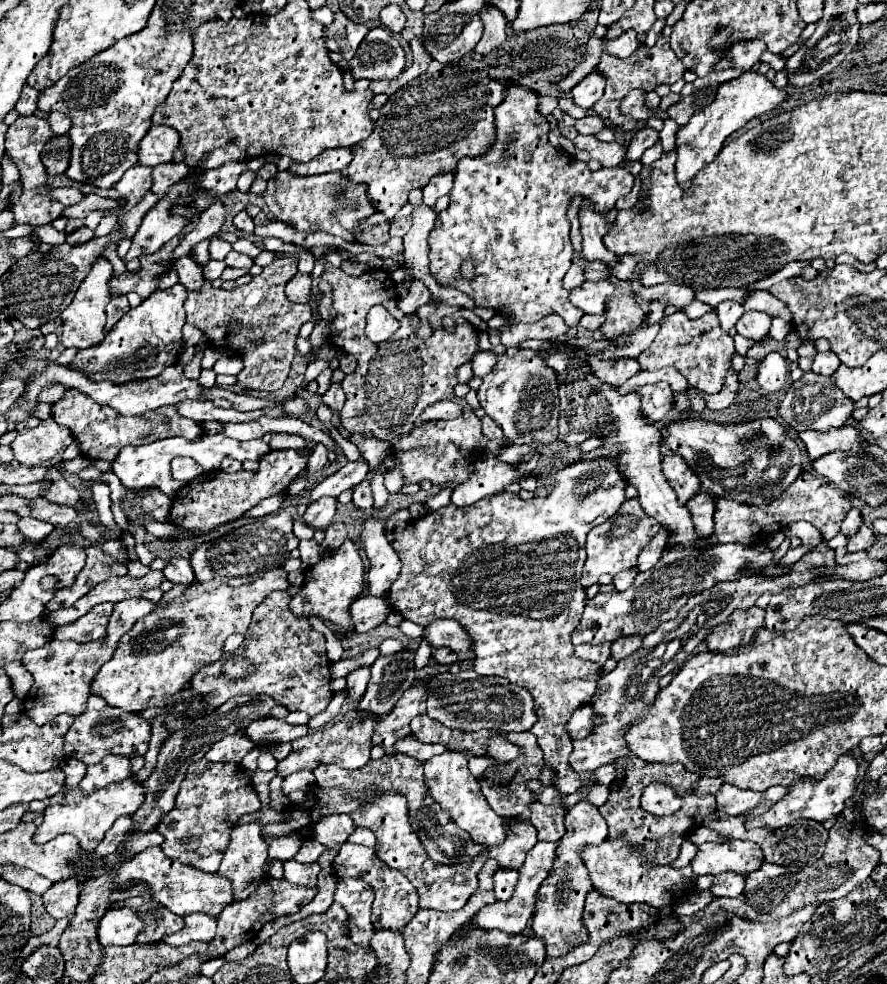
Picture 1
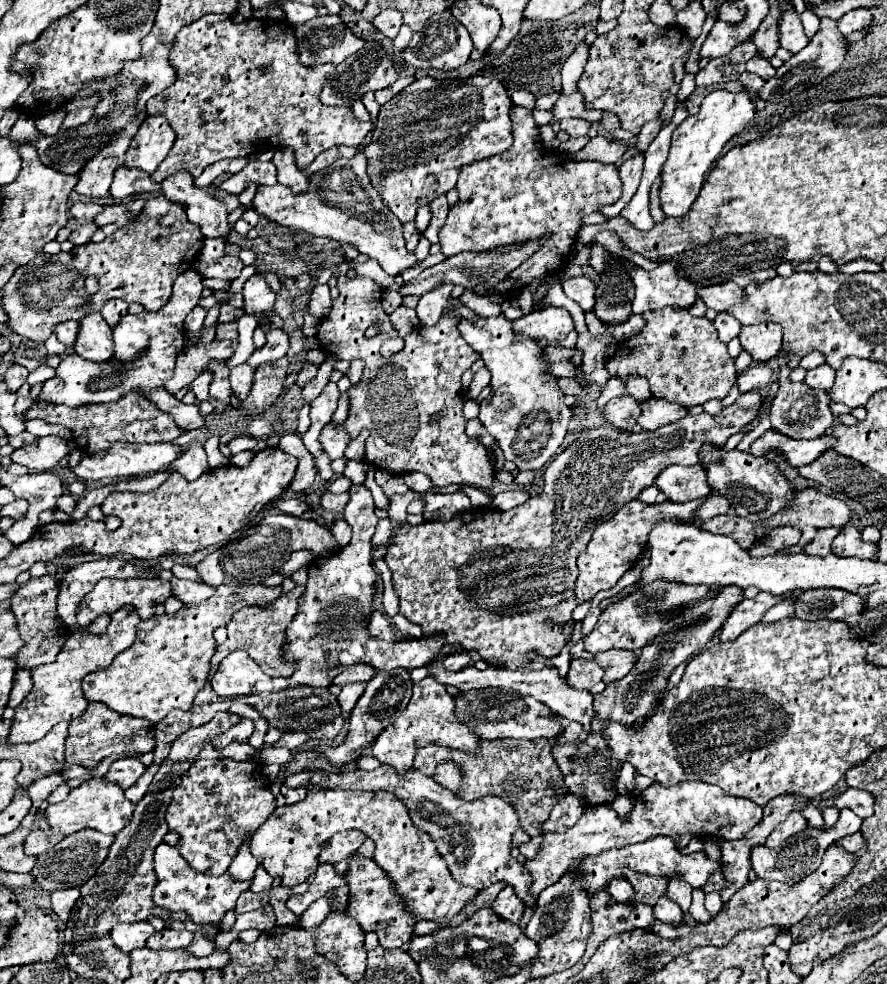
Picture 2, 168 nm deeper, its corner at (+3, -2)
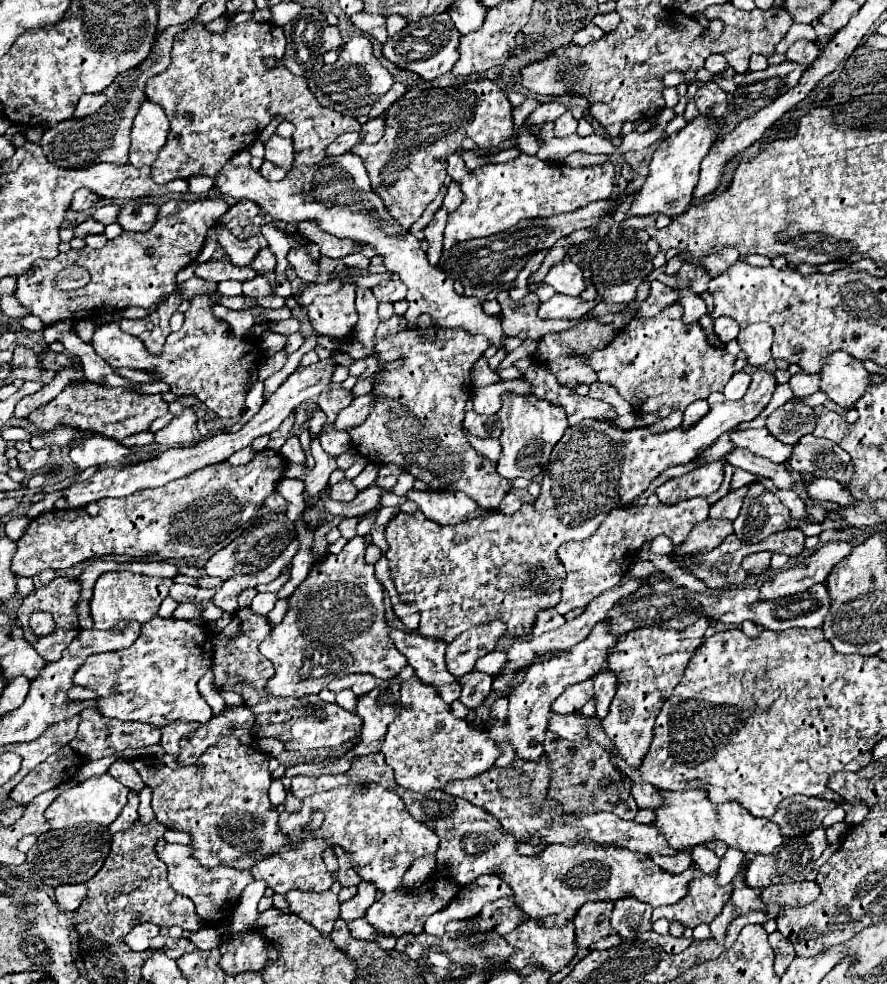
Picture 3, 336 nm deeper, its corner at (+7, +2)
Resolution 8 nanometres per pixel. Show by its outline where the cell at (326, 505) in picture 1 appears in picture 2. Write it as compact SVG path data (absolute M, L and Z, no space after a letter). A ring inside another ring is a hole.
M341 492L341 494L331 494L325 498L321 498L321 506L323 510L329 510L329 512L341 512L349 502L349 492Z

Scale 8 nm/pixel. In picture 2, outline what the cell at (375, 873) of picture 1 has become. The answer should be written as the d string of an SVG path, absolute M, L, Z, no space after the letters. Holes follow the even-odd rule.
M353 854L349 858L349 872L345 874L345 880L351 890L347 914L361 926L361 930L375 932L383 948L407 948L415 924L411 924L411 916L403 912L403 904L395 900L395 894L391 892L391 880L383 876L383 870L373 860Z

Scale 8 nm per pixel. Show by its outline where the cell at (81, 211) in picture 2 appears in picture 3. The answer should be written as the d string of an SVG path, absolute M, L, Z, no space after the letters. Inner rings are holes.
M105 204L105 206L97 208L91 218L99 220L101 224L111 224L117 220L117 214L119 214L119 204Z

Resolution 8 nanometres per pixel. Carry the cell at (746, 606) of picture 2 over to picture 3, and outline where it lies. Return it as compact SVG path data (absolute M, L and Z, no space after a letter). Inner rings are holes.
M827 542L819 546L807 560L807 564L797 564L793 568L777 572L773 578L769 578L761 588L761 600L775 600L781 596L795 596L799 592L805 592L813 584L825 582L827 572L851 552L849 542Z

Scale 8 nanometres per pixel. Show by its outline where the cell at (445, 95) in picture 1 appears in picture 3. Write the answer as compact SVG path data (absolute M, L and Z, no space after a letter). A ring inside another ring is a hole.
M487 78L471 80L459 88L431 88L431 90L411 88L399 100L395 100L385 112L383 118L387 128L383 132L383 138L377 144L359 144L351 152L363 158L367 174L371 178L373 192L381 196L391 216L403 226L403 230L409 230L411 224L419 220L427 204L439 194L447 174L447 158L461 146L465 138L471 138L483 150L495 148L497 144L505 142L515 128L511 110L513 106L507 100L507 94L497 86L497 82Z

